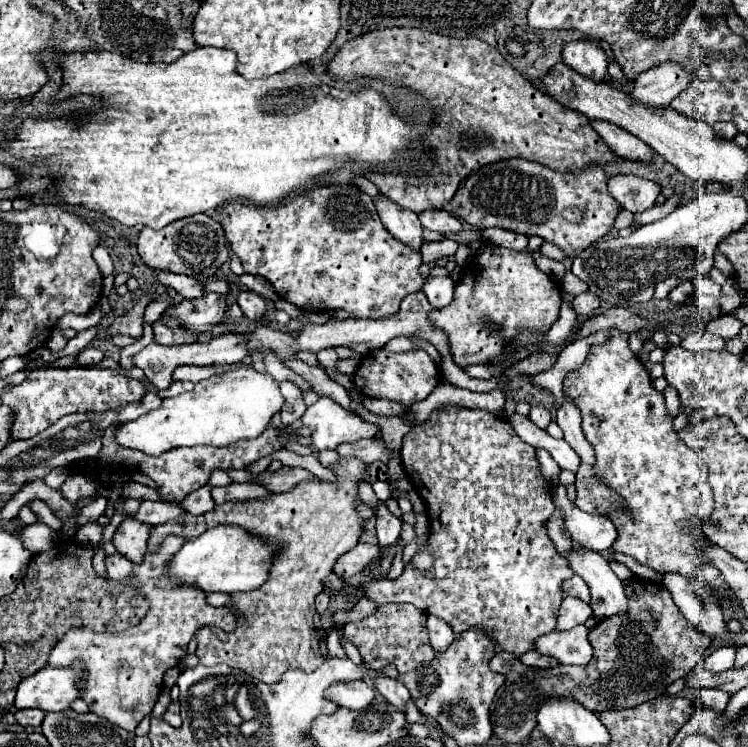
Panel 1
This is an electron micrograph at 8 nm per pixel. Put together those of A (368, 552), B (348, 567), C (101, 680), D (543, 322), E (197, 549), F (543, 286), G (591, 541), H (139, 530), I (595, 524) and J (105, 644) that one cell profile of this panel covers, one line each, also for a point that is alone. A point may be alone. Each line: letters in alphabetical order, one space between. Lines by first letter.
A B
C J
D F
E
G I
H

